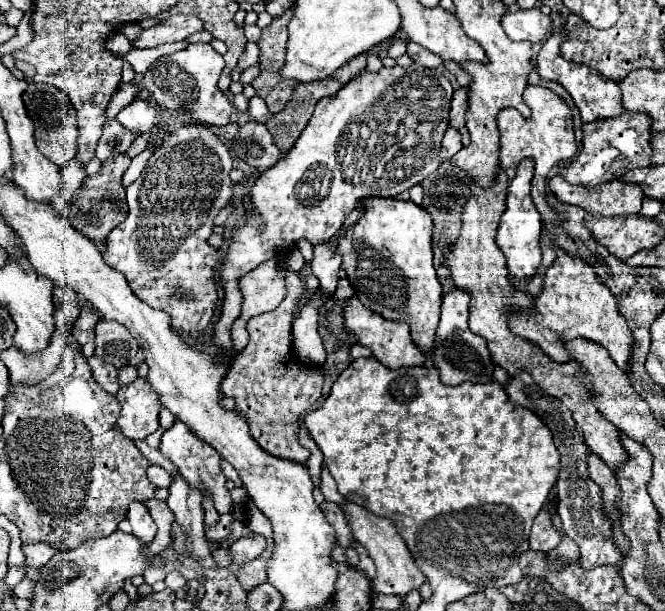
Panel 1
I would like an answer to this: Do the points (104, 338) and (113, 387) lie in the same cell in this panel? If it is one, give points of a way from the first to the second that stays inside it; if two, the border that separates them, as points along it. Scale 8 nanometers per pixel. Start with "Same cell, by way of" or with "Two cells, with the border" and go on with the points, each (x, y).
Two cells, with the border (94, 354), (97, 357), (100, 357), (103, 361), (106, 361), (107, 363), (114, 365), (115, 367), (117, 367), (118, 370)

